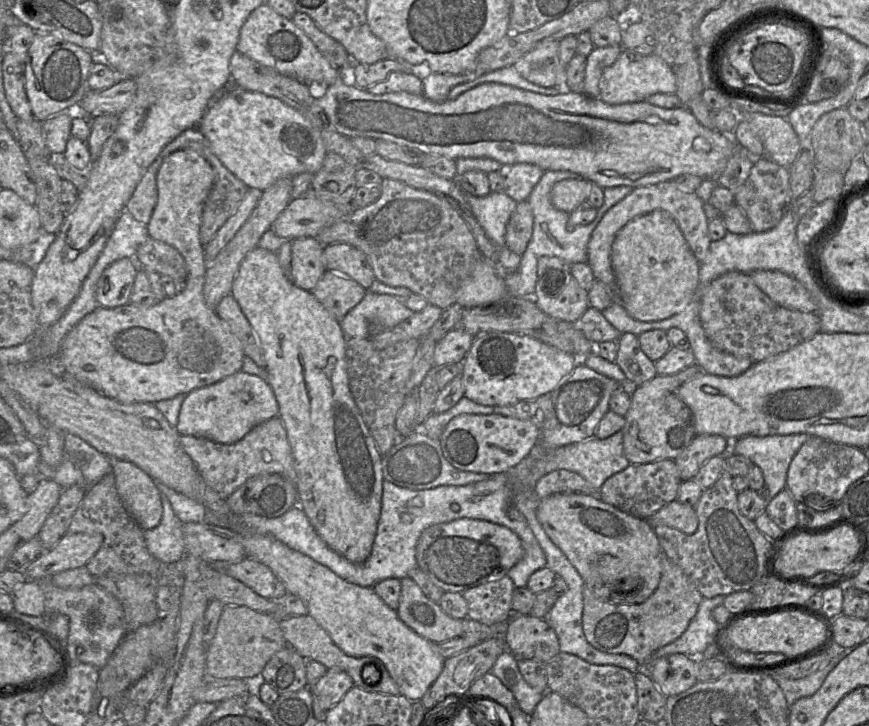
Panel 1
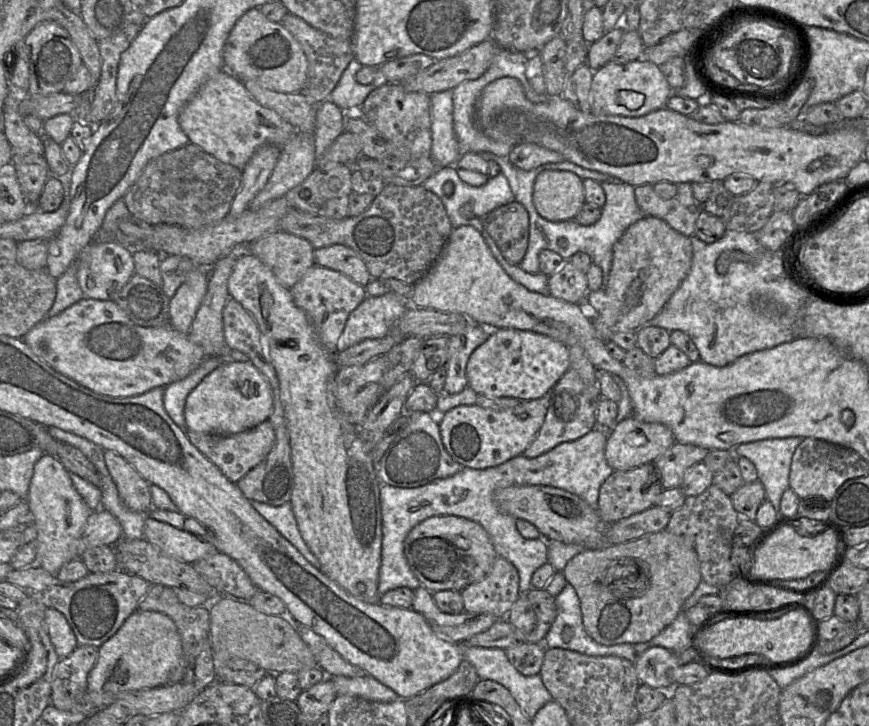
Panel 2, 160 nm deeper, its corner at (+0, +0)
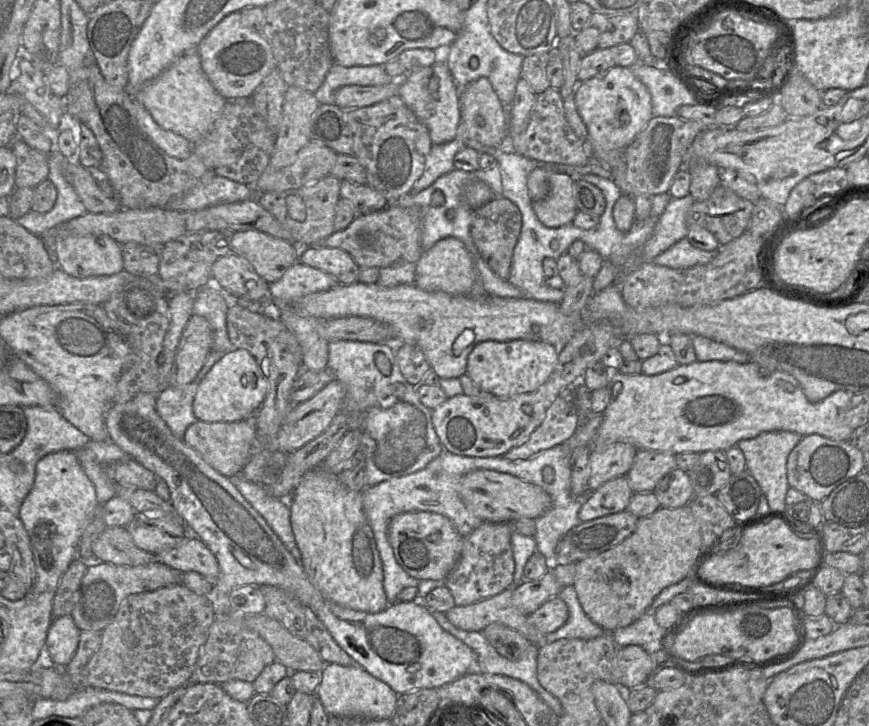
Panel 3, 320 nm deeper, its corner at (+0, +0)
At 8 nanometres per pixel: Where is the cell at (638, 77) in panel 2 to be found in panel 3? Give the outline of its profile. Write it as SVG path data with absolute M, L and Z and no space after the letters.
M614 66L608 69L606 72L599 74L595 77L587 79L585 81L579 82L574 91L575 103L578 110L579 115L581 116L587 130L589 141L587 142L588 148L592 153L592 158L595 152L611 152L624 150L634 139L635 137L644 129L644 127L648 124L648 122L654 117L653 116L653 107L651 94L648 88L633 74L629 67L622 66Z

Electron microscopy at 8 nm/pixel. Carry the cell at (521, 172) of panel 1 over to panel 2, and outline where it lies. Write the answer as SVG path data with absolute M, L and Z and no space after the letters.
M533 143L513 146L508 154L508 159L514 166L526 171L547 163L557 163L564 160L560 153Z

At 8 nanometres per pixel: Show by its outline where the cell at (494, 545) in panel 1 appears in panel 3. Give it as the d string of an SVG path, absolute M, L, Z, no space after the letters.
M406 512L396 515L388 527L388 538L396 561L417 580L444 581L458 562L464 537L447 517L433 512Z

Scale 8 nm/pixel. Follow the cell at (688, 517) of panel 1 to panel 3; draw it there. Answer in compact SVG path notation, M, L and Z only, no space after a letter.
M624 510L581 522L558 542L553 563L576 563L613 548L635 531L638 520Z

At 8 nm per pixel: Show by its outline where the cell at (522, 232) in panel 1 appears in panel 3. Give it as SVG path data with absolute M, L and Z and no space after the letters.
M503 196L494 197L473 212L470 228L473 242L490 269L501 279L509 278L513 251L520 236L521 226L522 215L519 208Z

